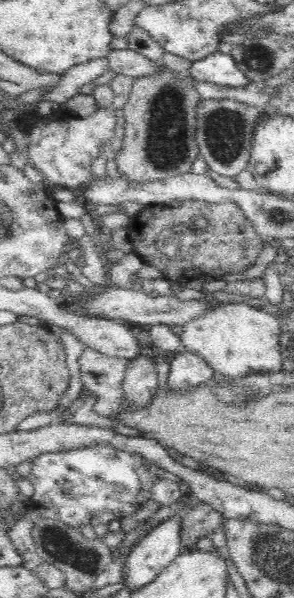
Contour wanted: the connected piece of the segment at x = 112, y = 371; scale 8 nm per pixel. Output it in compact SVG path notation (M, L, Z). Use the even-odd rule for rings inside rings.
M85 347L77 362L83 388L88 388L96 395L93 410L104 416L113 413L124 394L123 380L129 361Z

